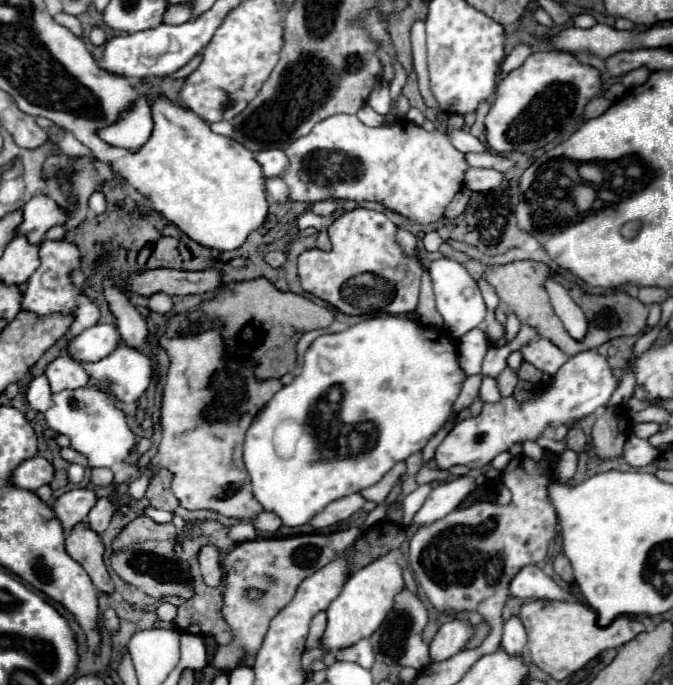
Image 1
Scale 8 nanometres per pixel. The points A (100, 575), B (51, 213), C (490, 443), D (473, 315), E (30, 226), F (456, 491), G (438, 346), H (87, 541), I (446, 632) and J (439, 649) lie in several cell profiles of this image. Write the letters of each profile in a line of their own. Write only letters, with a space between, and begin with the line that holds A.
A H
B E
C
D
F
G
I J

